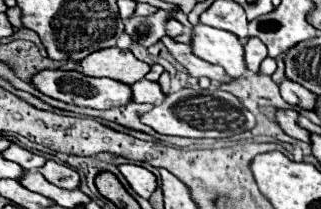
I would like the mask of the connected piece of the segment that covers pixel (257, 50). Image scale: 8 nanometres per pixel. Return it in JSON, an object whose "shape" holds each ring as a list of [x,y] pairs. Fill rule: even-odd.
{"shape":[[[249,38],[249,42],[245,44],[245,66],[247,66],[247,70],[257,74],[265,56],[267,56],[267,48],[257,38]]]}

